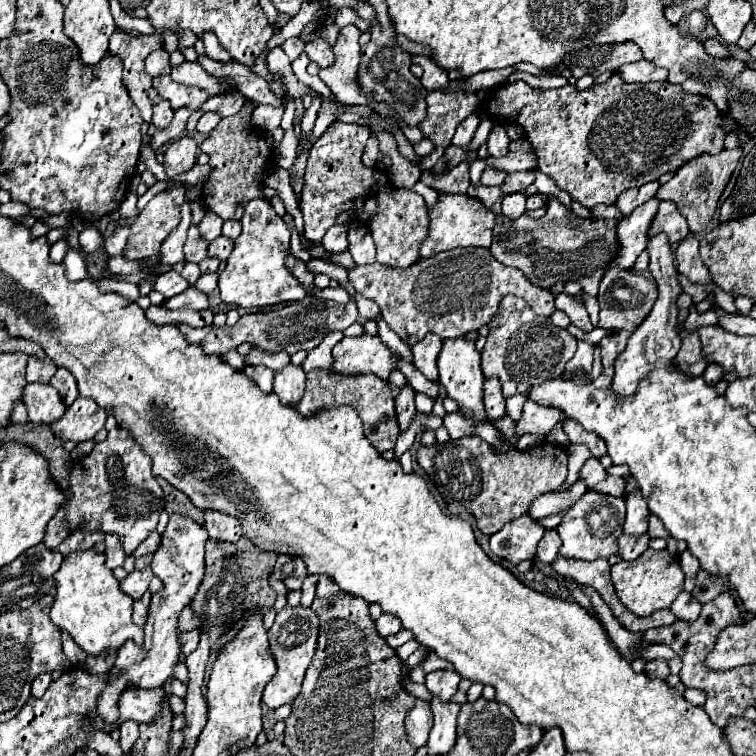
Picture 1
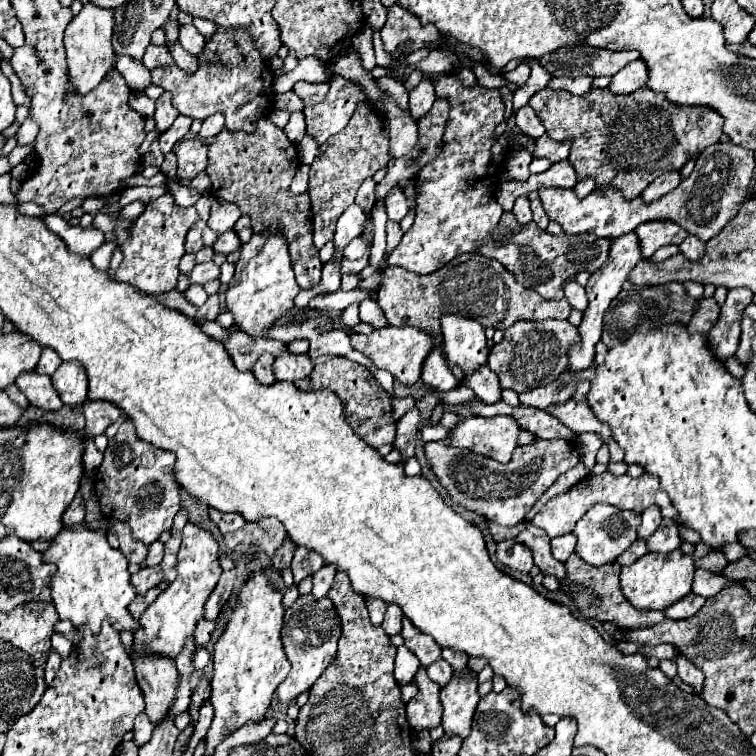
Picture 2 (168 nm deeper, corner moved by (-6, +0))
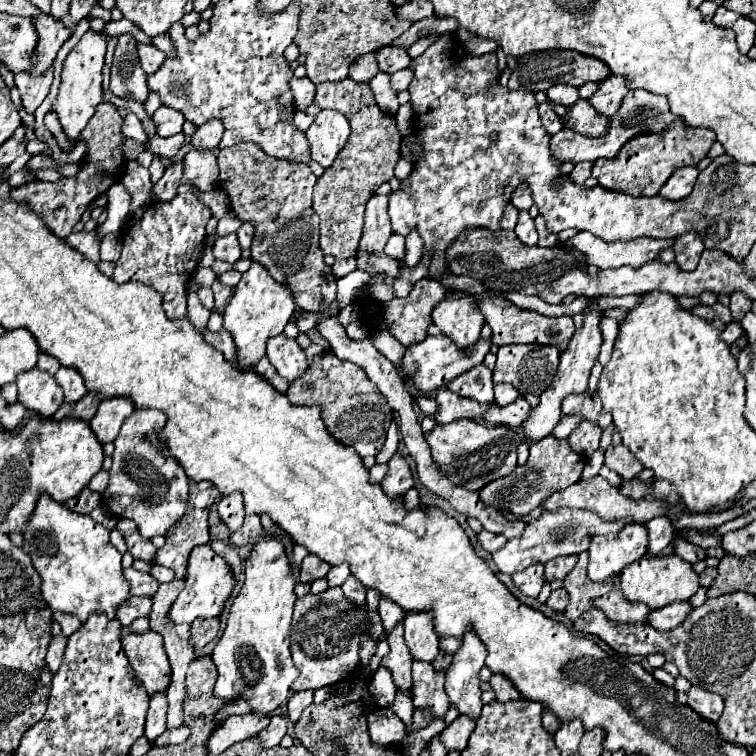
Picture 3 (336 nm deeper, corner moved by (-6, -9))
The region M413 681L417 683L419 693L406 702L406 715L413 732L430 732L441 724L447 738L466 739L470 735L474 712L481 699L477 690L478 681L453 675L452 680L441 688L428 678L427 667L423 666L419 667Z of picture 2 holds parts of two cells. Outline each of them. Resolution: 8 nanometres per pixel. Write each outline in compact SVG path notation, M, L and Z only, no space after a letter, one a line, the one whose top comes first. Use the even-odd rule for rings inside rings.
M420 666L414 682L419 693L406 702L406 715L413 732L430 732L441 724L441 687L428 678L427 667Z
M453 675L440 689L441 725L447 738L466 739L471 732L474 712L480 702L478 681Z

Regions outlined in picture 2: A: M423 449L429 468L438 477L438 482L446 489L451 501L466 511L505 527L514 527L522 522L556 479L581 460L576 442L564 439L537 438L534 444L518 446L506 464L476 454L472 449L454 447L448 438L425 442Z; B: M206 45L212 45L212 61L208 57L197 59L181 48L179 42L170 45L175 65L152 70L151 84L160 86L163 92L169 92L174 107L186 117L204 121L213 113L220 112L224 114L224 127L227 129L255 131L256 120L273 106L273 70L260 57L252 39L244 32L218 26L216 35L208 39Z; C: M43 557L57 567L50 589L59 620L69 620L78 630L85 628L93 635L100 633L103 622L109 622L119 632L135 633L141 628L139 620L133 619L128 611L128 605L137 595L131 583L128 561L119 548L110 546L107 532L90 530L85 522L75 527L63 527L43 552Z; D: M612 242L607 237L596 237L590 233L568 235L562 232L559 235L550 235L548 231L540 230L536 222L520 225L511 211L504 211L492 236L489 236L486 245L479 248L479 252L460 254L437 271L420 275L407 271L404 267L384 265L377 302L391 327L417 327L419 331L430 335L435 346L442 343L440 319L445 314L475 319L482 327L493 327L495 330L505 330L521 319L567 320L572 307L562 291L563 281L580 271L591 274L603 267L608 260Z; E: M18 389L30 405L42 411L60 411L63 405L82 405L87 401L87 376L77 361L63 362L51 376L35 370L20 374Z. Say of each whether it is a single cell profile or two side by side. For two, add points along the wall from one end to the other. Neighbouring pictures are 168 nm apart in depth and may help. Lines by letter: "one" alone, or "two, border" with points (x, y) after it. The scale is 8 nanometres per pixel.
A: one
B: two, border (197, 59), (197, 67), (192, 74), (187, 74), (175, 65)
C: one
D: two, border (478, 254), (496, 258), (517, 280), (539, 292), (544, 297), (552, 299), (564, 298)
E: two, border (51, 376), (53, 388), (64, 404)

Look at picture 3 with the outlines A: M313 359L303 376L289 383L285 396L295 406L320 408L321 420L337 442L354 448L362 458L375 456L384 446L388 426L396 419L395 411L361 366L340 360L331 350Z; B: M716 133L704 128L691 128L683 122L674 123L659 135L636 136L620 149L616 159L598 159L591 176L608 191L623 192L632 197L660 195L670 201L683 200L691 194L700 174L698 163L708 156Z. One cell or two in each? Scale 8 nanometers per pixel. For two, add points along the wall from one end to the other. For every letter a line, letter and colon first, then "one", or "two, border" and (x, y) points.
A: one
B: two, border (695, 165), (680, 167), (663, 184), (658, 192), (659, 194)

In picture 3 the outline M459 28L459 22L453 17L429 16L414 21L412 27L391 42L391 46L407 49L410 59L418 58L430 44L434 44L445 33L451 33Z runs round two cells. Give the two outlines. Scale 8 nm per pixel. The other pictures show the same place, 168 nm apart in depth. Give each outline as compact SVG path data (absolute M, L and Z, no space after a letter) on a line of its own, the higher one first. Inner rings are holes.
M432 15L414 21L414 24L412 24L412 27L409 28L409 30L406 30L406 32L391 42L391 46L408 49L420 40L420 38L426 38L433 34L444 34L444 32L456 33L458 28L459 22L453 17L439 17Z
M433 34L426 38L420 38L420 40L407 49L406 53L408 53L410 59L418 58L420 54L426 51L426 48L428 48L430 44L434 44L434 42L436 42L438 38L442 38L442 36L444 36L444 34Z

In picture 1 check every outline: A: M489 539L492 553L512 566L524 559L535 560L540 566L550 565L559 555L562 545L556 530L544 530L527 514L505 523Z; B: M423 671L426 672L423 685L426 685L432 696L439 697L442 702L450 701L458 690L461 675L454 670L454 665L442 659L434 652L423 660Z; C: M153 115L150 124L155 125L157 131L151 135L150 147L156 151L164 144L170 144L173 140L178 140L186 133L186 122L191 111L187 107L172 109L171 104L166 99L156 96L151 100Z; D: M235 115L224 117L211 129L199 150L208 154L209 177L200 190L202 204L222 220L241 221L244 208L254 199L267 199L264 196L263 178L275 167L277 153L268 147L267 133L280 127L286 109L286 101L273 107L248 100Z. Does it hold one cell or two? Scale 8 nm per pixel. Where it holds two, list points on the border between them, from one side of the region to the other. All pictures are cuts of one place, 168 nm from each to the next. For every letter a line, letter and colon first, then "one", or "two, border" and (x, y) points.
A: two, border (545, 530), (537, 542), (535, 559)
B: two, border (453, 670), (437, 669), (426, 673)
C: two, border (175, 110), (171, 121), (157, 129)
D: two, border (257, 104), (251, 115), (251, 121), (267, 132)

